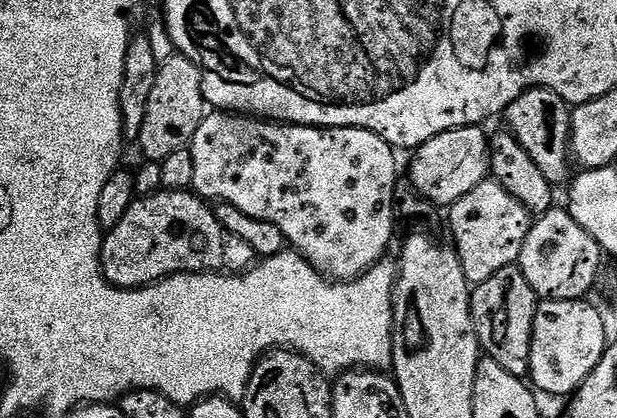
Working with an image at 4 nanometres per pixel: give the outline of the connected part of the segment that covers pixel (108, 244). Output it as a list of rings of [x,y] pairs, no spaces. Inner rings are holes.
[[[160,189],[155,194],[146,194],[133,199],[123,220],[104,235],[101,244],[101,275],[120,290],[139,290],[151,286],[175,274],[208,274],[225,271],[242,273],[254,265],[255,255],[251,244],[239,240],[219,224],[214,207],[206,199],[189,190]]]

